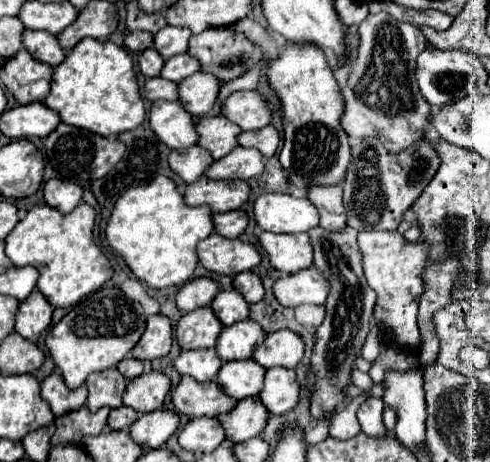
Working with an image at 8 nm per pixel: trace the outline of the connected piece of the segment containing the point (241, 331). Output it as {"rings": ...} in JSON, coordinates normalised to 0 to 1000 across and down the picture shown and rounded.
{"rings":[[[490,695],[478,699],[469,708],[457,708],[445,742],[441,742],[441,760],[449,768],[449,777],[457,781],[486,781],[486,777],[510,777],[518,764],[518,751],[527,751],[527,742],[535,742],[539,734],[539,716],[535,708],[514,695]]]}

